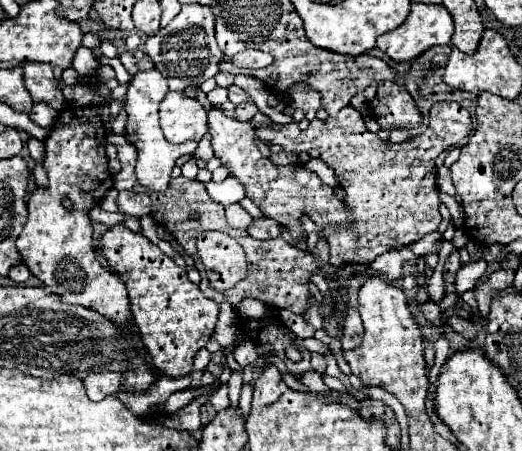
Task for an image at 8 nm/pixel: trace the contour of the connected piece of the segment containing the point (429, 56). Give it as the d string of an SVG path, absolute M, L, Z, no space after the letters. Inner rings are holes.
M440 45L440 47L432 47L428 51L424 51L424 55L416 57L412 61L412 67L404 79L406 89L410 89L410 95L416 97L417 106L427 109L422 112L422 132L428 127L429 110L434 104L430 100L430 95L454 95L454 101L462 103L470 112L473 119L473 130L477 127L475 109L476 97L468 95L468 93L460 93L450 89L442 77L444 77L444 67L448 63L448 55L450 55L450 45Z

